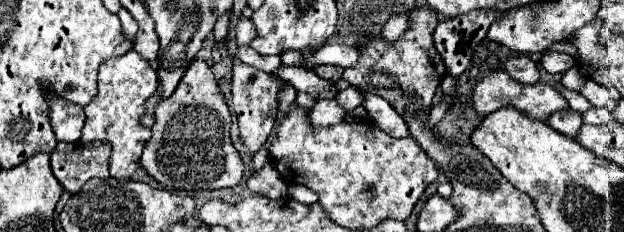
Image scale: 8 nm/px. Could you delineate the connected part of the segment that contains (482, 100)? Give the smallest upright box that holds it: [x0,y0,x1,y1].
[473,70,569,120]

